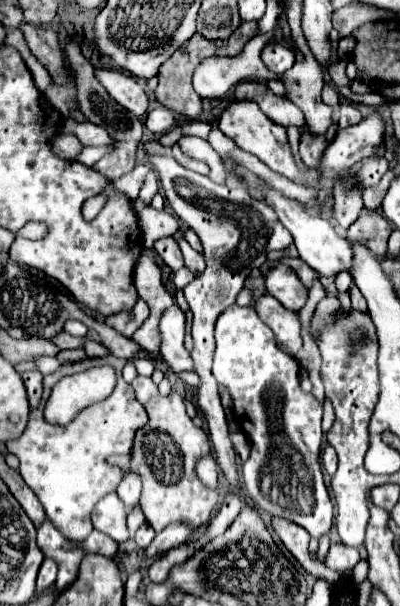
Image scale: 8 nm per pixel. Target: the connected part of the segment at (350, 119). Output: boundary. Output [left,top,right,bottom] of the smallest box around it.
[338,105,362,127]

